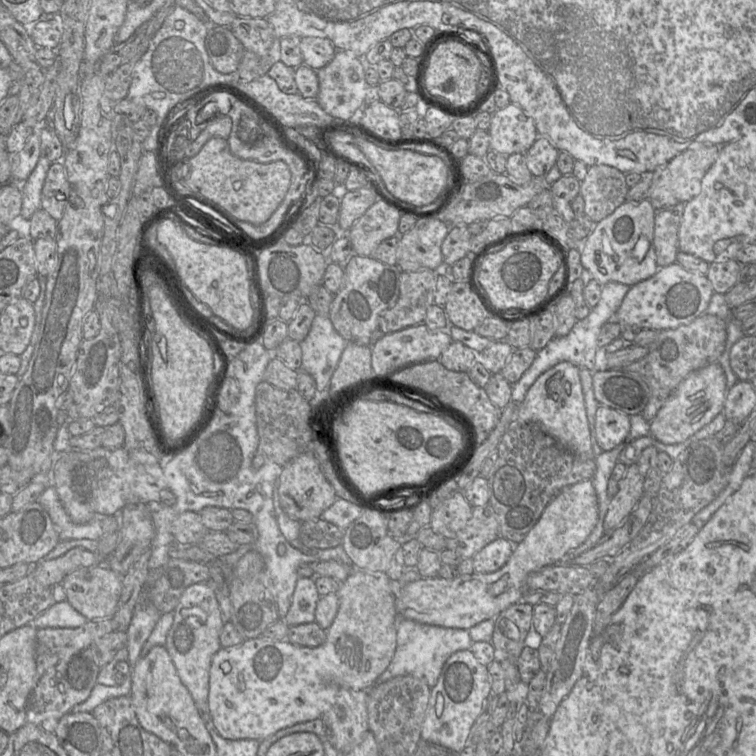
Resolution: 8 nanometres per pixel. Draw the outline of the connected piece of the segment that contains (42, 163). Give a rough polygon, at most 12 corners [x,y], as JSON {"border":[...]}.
{"border":[[41,155],[20,184],[21,217],[42,209],[41,193],[51,163]]}

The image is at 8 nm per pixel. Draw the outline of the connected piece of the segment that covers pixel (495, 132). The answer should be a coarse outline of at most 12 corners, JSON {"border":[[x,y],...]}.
{"border":[[512,102],[492,114],[489,150],[525,154],[538,137]]}

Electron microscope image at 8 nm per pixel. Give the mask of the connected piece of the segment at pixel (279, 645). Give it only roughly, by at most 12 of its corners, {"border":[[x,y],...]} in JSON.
{"border":[[354,569],[314,648],[220,648],[207,714],[225,739],[321,718],[391,663],[401,586]]}

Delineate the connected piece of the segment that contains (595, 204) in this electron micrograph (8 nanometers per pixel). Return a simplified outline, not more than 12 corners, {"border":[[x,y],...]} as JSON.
{"border":[[588,167],[584,214],[598,223],[627,201],[625,174]]}

